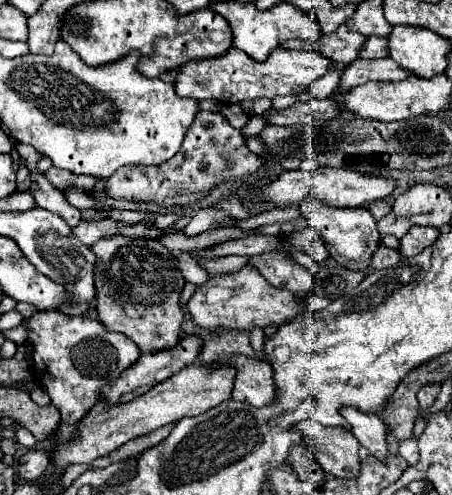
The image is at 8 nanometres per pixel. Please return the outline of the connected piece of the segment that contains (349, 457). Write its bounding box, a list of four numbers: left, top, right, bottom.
[298,421,362,479]

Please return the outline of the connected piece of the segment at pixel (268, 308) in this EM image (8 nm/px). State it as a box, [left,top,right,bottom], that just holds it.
[188,265,304,329]

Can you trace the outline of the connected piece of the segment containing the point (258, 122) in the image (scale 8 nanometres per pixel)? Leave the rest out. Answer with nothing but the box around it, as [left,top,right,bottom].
[240,115,266,139]

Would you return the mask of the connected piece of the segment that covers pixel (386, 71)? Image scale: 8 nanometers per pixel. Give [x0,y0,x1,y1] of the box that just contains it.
[338,59,412,91]

